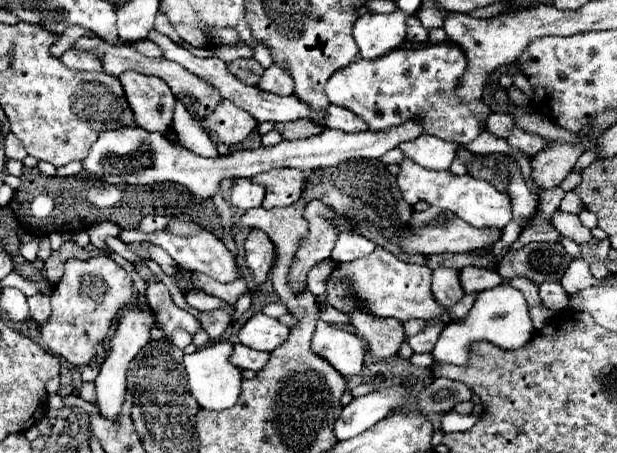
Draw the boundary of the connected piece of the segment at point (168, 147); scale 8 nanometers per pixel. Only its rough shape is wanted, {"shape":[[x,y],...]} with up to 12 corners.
{"shape":[[144,128],[100,132],[82,166],[108,184],[178,182],[198,200],[224,178],[382,158],[424,130],[326,128],[204,158]]}

